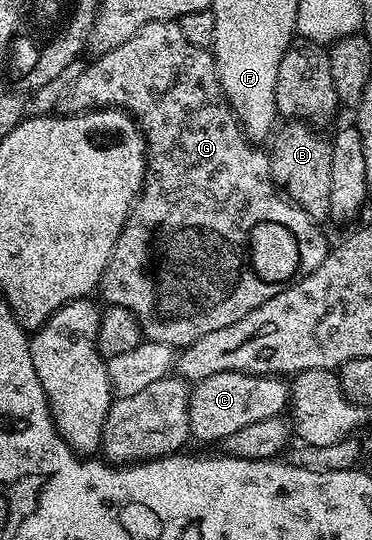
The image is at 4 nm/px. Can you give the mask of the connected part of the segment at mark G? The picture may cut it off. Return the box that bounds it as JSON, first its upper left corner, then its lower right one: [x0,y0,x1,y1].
[65,21,329,347]

